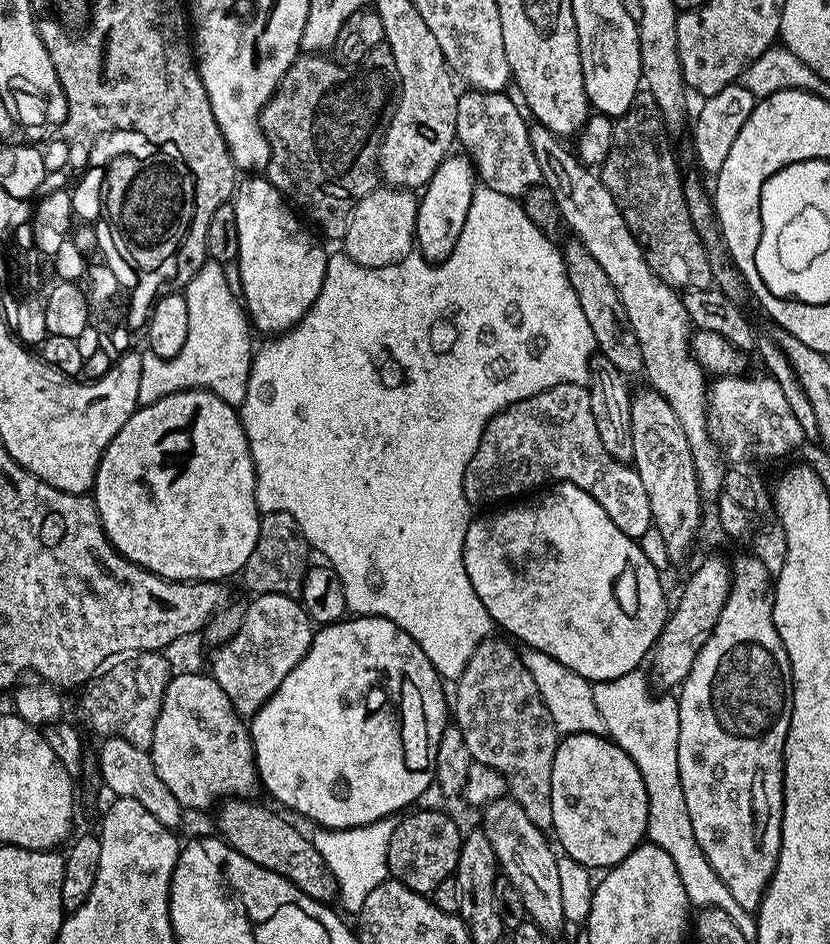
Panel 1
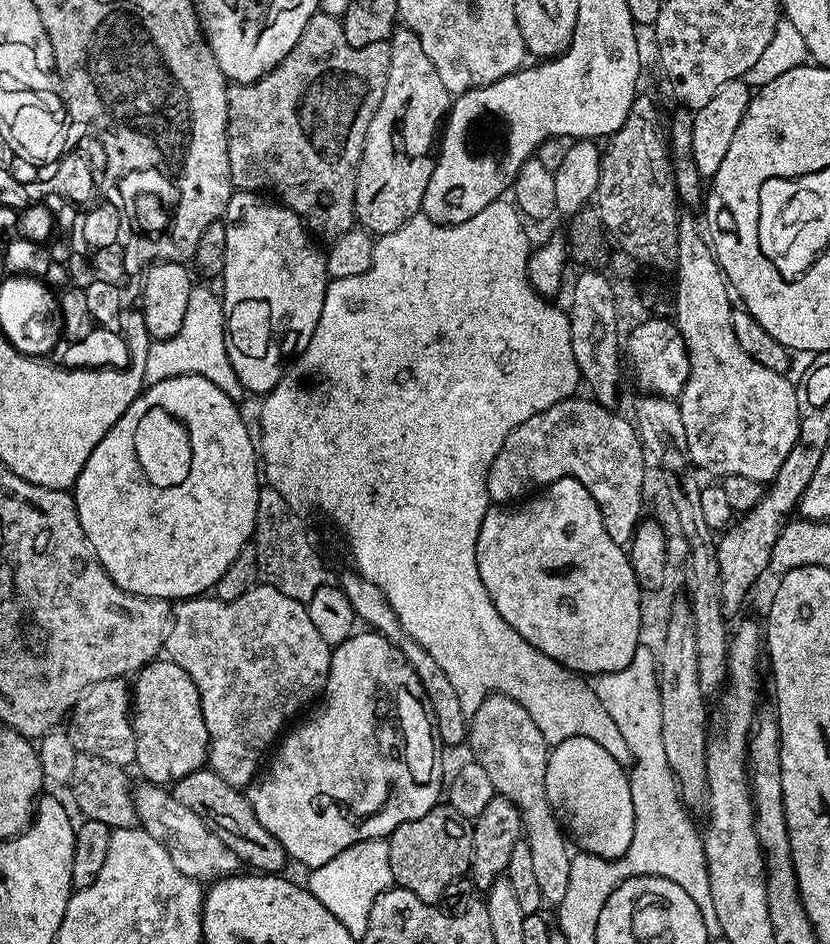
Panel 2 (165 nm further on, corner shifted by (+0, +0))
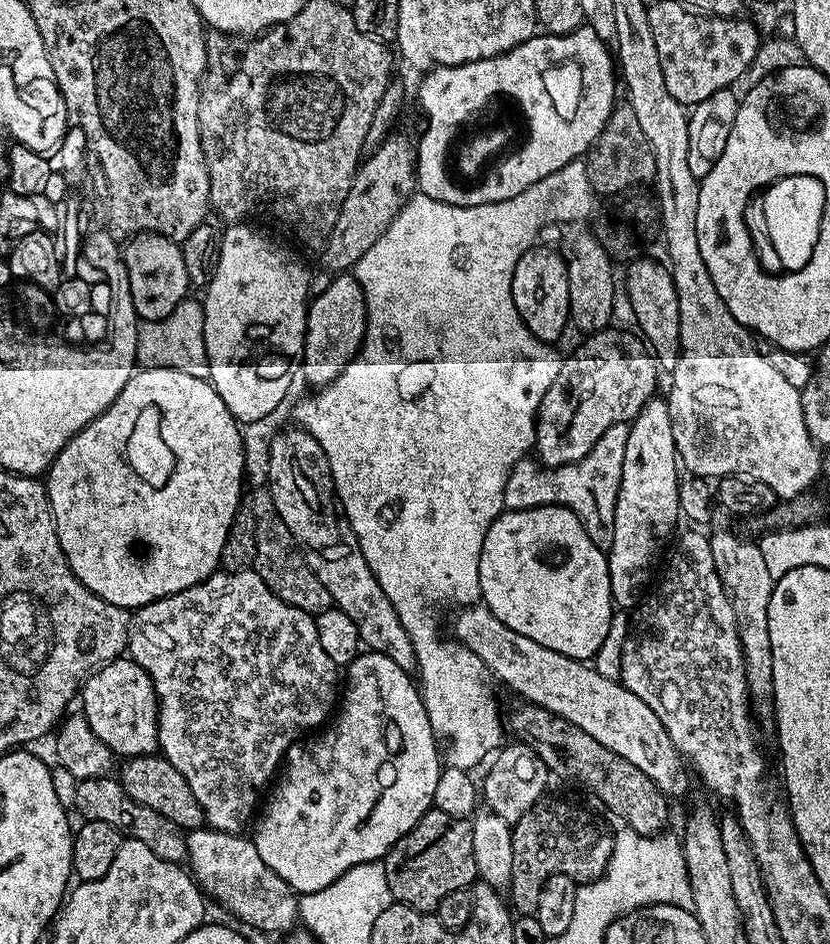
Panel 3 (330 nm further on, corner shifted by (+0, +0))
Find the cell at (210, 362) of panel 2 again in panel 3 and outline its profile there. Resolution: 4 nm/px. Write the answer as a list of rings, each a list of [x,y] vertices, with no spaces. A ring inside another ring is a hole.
[[[186,298],[161,320],[143,321],[138,330],[136,363],[140,368],[182,370],[194,378],[208,380],[208,359],[204,341],[204,305],[199,299]]]

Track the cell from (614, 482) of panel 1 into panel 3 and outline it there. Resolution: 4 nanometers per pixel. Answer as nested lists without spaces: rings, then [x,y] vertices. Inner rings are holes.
[[[615,424],[598,438],[598,442],[576,464],[542,470],[535,459],[519,460],[506,478],[504,491],[505,509],[517,512],[523,508],[537,508],[540,504],[563,504],[582,522],[586,534],[594,546],[608,550],[614,542],[614,514],[618,502],[618,490],[622,482],[622,458],[626,458],[628,424]]]

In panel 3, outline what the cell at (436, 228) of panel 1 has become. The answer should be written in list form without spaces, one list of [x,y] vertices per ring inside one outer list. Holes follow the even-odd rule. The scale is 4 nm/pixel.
[[[587,26],[575,28],[573,32],[567,32],[565,36],[537,34],[531,36],[526,42],[514,46],[509,52],[503,52],[501,56],[491,56],[469,64],[457,64],[454,68],[436,66],[425,76],[428,77],[420,84],[420,104],[428,115],[428,129],[425,130],[424,137],[418,140],[416,150],[418,188],[425,196],[463,208],[493,204],[514,198],[514,194],[522,194],[522,190],[534,186],[534,182],[542,182],[542,178],[561,170],[571,160],[581,159],[598,138],[598,134],[602,134],[606,122],[612,117],[612,109],[617,103],[618,72],[614,67],[613,53],[605,40],[598,38],[598,34],[594,34],[594,30]]]

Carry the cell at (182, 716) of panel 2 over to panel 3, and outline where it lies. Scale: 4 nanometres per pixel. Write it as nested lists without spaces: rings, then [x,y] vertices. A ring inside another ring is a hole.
[[[117,658],[103,665],[83,681],[84,708],[82,715],[106,742],[106,746],[117,757],[151,756],[157,751],[158,701],[152,679],[131,658]]]

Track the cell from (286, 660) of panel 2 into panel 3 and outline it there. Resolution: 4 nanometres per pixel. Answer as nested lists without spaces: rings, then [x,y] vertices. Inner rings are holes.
[[[217,570],[201,584],[195,584],[178,594],[170,594],[166,598],[150,602],[144,608],[135,609],[130,620],[126,652],[138,666],[142,666],[142,670],[146,670],[156,690],[158,701],[156,739],[159,751],[164,759],[172,763],[174,770],[178,770],[178,774],[186,778],[190,790],[194,790],[194,798],[198,798],[198,806],[202,806],[207,827],[215,828],[218,832],[240,834],[245,831],[244,827],[247,826],[248,819],[250,824],[257,811],[256,799],[259,798],[260,791],[267,786],[268,779],[272,775],[272,779],[277,775],[290,745],[297,743],[298,738],[303,737],[300,735],[307,728],[319,729],[333,715],[334,705],[338,700],[338,676],[336,680],[338,666],[330,662],[326,650],[322,650],[318,642],[318,630],[313,613],[303,612],[282,602],[282,598],[278,598],[269,590],[266,582],[262,582],[262,578],[255,570],[247,572]]]

